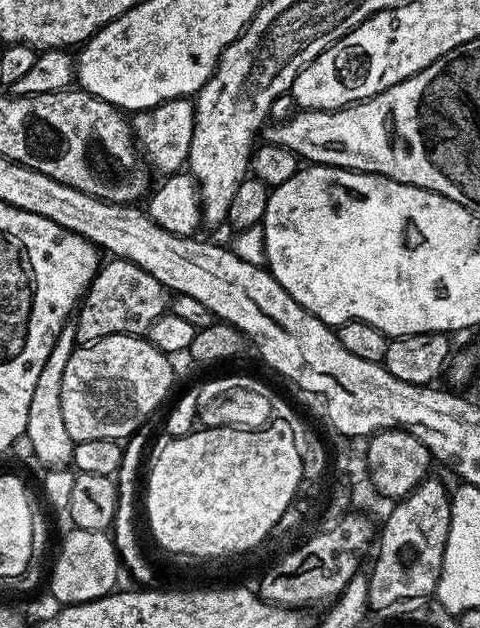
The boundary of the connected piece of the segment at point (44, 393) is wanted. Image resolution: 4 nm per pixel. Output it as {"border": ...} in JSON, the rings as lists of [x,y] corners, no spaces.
{"border":[[[67,325],[56,337],[52,353],[48,353],[48,361],[44,361],[44,369],[40,369],[36,393],[32,393],[32,405],[28,409],[26,434],[32,440],[35,460],[39,464],[46,463],[47,468],[69,464],[74,454],[75,441],[68,437],[68,429],[64,426],[64,412],[60,410],[60,385],[64,382],[64,365],[68,365],[68,357],[72,357],[75,346],[73,326]]]}

